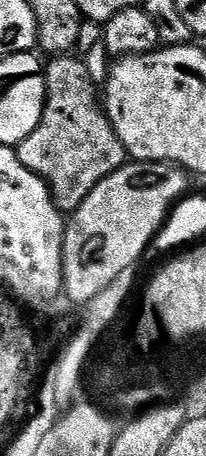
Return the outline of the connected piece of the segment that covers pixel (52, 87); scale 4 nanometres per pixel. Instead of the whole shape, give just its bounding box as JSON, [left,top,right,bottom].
[18,54,126,214]

